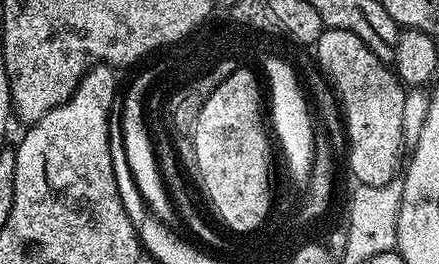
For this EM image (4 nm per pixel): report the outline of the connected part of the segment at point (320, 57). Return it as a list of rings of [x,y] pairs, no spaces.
[[[325,28],[316,40],[314,51],[315,63],[332,85],[340,105],[353,181],[366,186],[386,186],[397,179],[402,168],[400,155],[406,152],[402,138],[405,85],[395,71],[380,60],[358,34],[350,34],[350,30]]]

